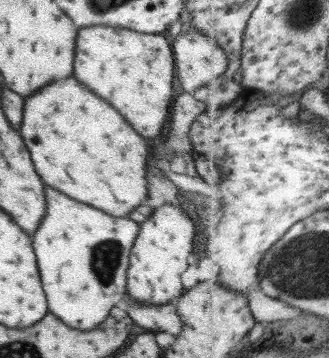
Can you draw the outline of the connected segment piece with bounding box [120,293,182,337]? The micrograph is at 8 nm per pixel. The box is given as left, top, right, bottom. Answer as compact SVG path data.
M125 293L123 299L120 303L124 307L129 318L132 320L133 324L145 328L145 330L156 332L167 332L171 336L177 336L181 332L181 319L177 316L176 305L171 303L159 304L159 306L153 306L153 304L139 304L135 300L131 300L131 296L127 296Z

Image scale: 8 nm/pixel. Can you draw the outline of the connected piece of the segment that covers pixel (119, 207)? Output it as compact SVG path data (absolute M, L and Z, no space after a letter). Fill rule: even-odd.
M71 76L47 84L22 100L18 133L44 185L114 218L126 217L137 206L149 204L145 180L149 143L139 140L131 126L109 104Z

